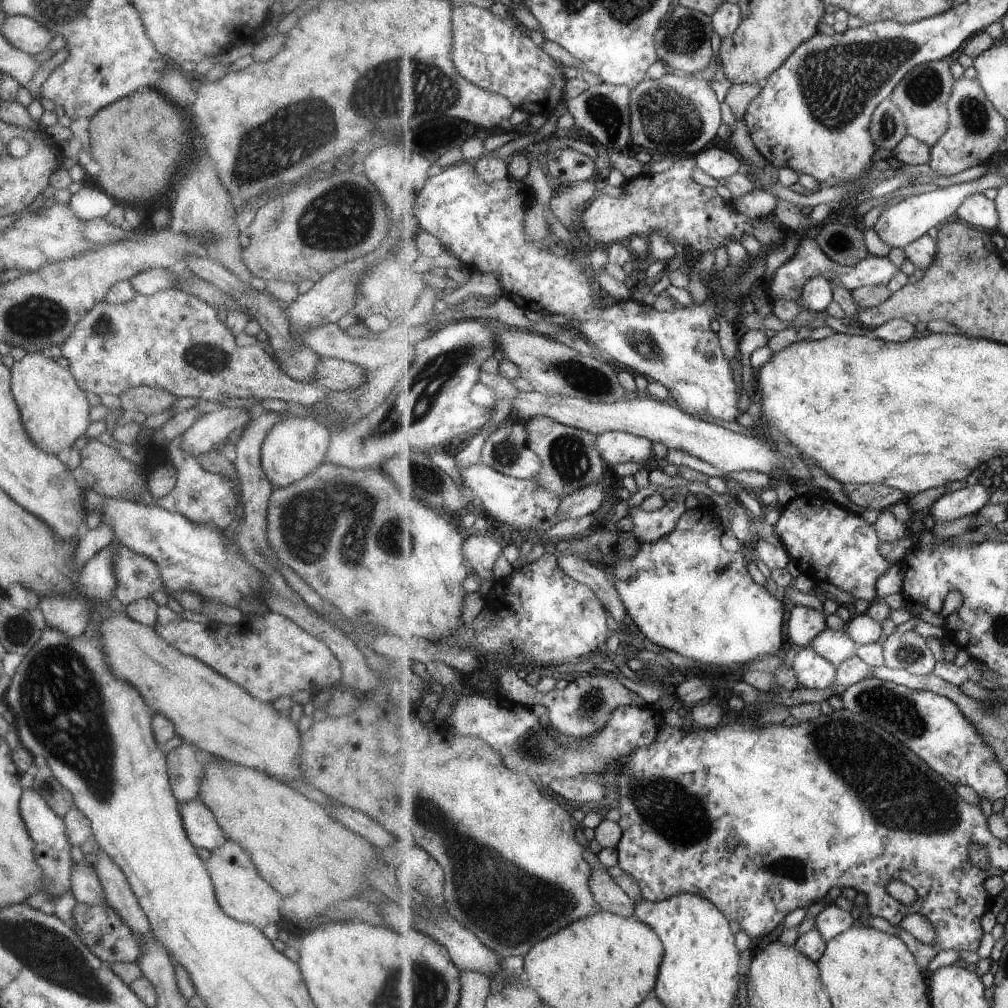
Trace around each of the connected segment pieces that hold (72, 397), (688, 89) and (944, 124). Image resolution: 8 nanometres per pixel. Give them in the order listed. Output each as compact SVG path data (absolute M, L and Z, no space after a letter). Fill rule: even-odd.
M46 352L25 353L9 370L11 396L30 441L38 449L55 456L63 448L71 448L90 424L90 405L70 370L59 366Z
M669 71L660 79L645 79L631 91L630 135L633 149L645 150L651 153L661 152L671 158L696 155L698 152L701 152L705 146L709 146L709 144L715 140L717 130L719 130L721 124L723 124L721 102L719 102L719 98L717 98L715 90L711 88L709 81L697 76L694 77L693 75L685 75L681 72L676 73Z
M943 59L921 63L895 87L893 98L905 115L908 131L929 146L934 147L950 127L948 102L955 83L949 62Z

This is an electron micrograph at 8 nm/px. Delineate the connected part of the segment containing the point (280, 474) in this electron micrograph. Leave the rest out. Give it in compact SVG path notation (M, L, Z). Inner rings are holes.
M285 415L271 427L260 446L260 467L273 488L291 484L314 471L324 462L330 439L328 428L313 418Z

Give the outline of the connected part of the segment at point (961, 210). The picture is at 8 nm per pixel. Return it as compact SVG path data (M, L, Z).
M985 193L968 196L957 209L955 219L989 233L997 232L1000 223L996 202Z

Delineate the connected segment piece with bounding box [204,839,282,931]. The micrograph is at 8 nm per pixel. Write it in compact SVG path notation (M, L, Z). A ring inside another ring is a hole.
M225 839L218 849L209 851L204 867L209 875L216 903L225 916L253 925L260 931L267 924L275 924L281 918L280 896L259 876L247 852L233 841Z

